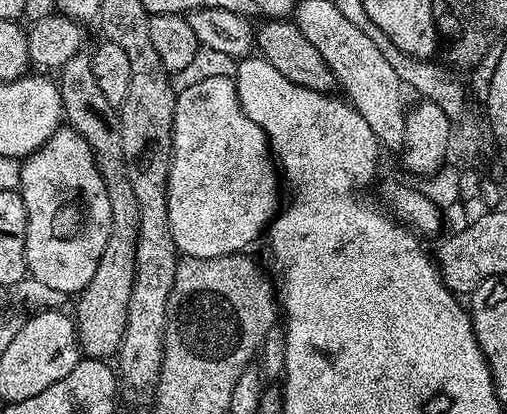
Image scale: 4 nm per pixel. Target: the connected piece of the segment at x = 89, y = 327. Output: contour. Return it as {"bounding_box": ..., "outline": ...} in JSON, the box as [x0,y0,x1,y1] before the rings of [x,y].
{"bounding_box":[58,50,138,360],"outline":[[[81,50],[74,54],[60,69],[58,69],[58,83],[60,85],[60,97],[67,123],[76,129],[76,132],[92,148],[96,159],[96,169],[104,179],[104,194],[106,197],[107,211],[112,214],[112,229],[110,238],[106,238],[106,250],[102,250],[102,258],[98,262],[98,270],[94,270],[94,278],[79,293],[74,311],[76,321],[76,337],[80,343],[81,353],[85,357],[102,360],[112,358],[120,351],[122,334],[126,330],[126,318],[130,306],[130,294],[136,277],[136,247],[138,246],[138,198],[134,198],[134,186],[130,186],[130,178],[126,170],[126,158],[122,154],[122,134],[120,133],[120,118],[117,109],[106,102],[106,94],[98,87],[98,81],[94,78],[94,66],[92,65],[92,52]]]}

